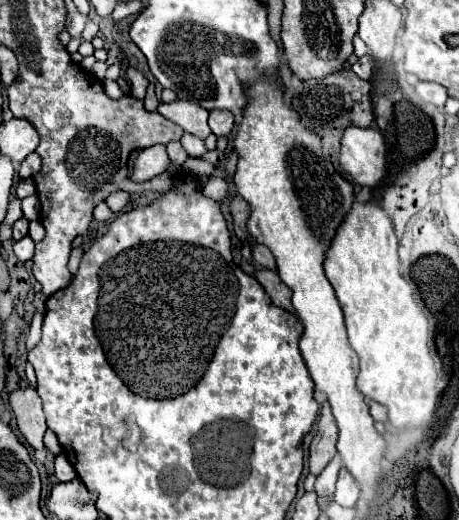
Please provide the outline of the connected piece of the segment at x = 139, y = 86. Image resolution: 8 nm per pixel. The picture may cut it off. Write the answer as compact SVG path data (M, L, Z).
M127 67L127 81L129 81L129 87L131 87L131 95L137 97L137 99L143 99L145 97L145 89L149 85L149 81L145 79L143 73L139 73L135 67Z

